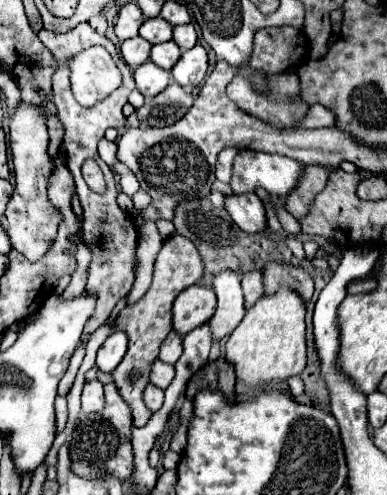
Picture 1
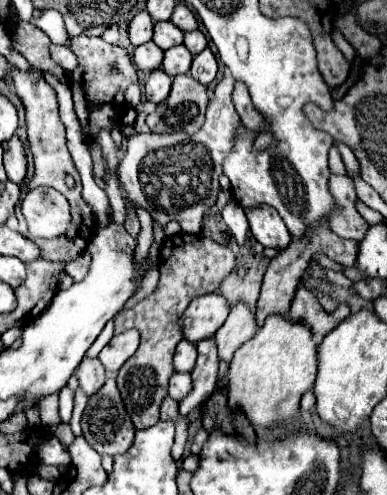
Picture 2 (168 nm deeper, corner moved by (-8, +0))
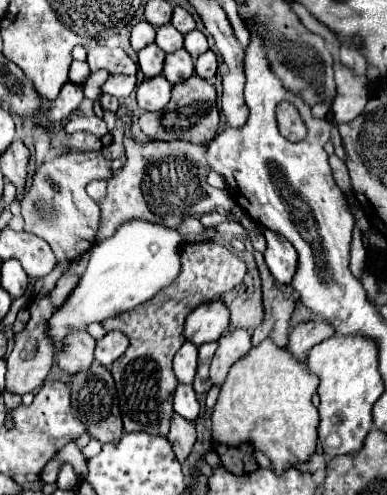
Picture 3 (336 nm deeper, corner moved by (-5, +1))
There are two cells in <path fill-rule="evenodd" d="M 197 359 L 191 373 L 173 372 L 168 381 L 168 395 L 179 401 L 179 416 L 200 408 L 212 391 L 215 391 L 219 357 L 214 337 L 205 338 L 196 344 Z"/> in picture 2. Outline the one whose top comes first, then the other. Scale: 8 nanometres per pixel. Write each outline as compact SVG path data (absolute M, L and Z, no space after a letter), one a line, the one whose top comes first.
M214 337L205 338L196 344L197 359L191 372L192 388L184 399L179 401L179 416L186 417L189 412L200 408L212 391L215 391L218 372L219 357Z
M173 372L168 381L168 395L172 399L180 401L184 396L191 392L192 379L191 373L188 372Z

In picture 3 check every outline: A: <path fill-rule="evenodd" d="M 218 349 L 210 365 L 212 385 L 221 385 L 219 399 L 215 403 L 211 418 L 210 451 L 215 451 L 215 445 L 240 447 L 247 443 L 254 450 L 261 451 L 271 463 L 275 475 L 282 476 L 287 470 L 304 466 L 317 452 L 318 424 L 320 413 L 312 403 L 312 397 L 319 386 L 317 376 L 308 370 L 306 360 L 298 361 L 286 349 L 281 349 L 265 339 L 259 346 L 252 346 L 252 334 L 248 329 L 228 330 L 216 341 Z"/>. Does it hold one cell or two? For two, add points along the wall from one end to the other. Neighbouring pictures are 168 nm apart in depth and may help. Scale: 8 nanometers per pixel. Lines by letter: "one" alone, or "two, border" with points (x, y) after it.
A: two, border (252, 346), (230, 367), (221, 385)

